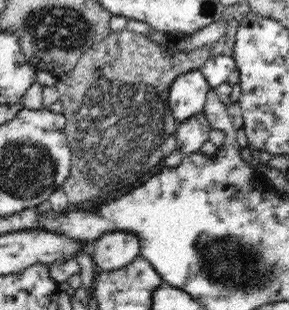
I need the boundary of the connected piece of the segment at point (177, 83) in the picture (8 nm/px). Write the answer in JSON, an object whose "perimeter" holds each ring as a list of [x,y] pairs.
{"perimeter":[[[199,70],[187,72],[178,76],[169,86],[168,105],[175,120],[184,120],[203,111],[207,102],[209,83]]]}

